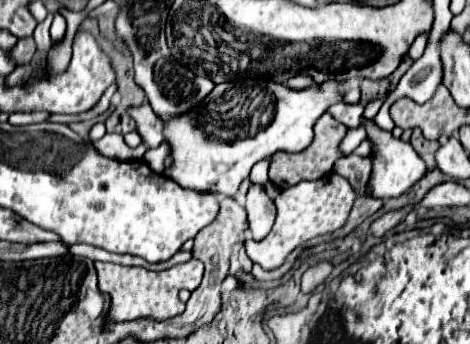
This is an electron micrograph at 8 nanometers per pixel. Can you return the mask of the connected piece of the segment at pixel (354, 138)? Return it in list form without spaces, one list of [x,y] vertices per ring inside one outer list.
[[[355,128],[355,130],[349,130],[345,136],[343,136],[343,142],[341,142],[341,150],[343,150],[343,156],[351,154],[361,142],[365,140],[365,130],[363,128]]]

